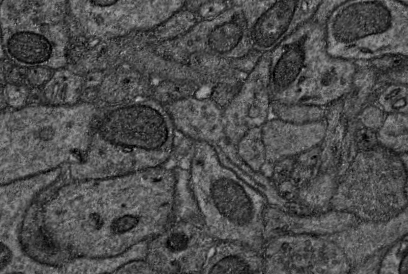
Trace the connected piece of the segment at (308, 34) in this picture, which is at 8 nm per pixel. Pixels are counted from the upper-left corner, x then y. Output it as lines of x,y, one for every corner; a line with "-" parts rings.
312,19
301,24
271,51
268,92
273,102
328,107
350,91
360,63
331,57
326,51
326,28

